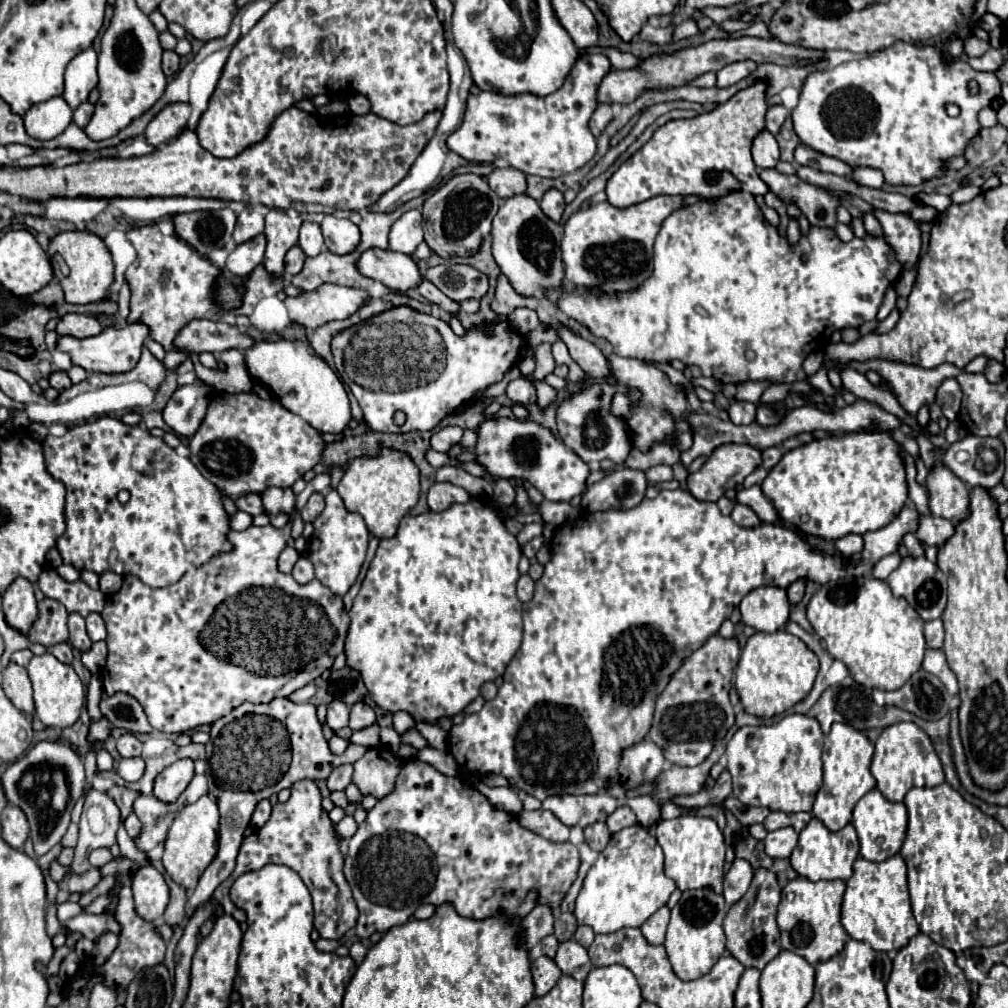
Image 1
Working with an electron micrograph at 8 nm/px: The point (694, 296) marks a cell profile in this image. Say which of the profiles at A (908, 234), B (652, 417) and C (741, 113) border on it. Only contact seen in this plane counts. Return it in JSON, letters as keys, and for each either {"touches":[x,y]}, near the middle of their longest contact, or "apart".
{"A":{"touches":[892,251]},"B":{"touches":[627,357]},"C":{"touches":[731,192]}}

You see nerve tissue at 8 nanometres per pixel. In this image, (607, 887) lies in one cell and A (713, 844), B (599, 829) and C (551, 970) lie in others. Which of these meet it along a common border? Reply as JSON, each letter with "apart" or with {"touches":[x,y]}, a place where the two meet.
{"A":{"touches":[663,862]},"B":{"touches":[605,846]},"C":"apart"}

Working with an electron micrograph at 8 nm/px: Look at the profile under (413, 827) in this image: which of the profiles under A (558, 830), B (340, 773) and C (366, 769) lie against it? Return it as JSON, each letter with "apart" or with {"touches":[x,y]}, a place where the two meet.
{"A":{"touches":[538,834]},"B":"apart","C":{"touches":[395,783]}}

